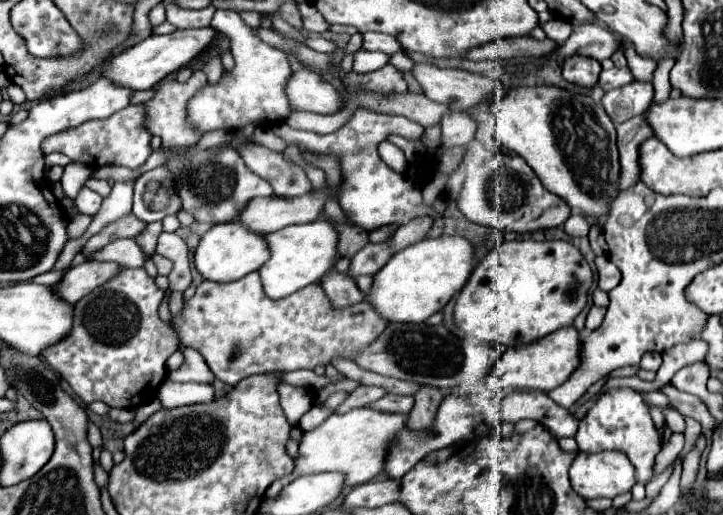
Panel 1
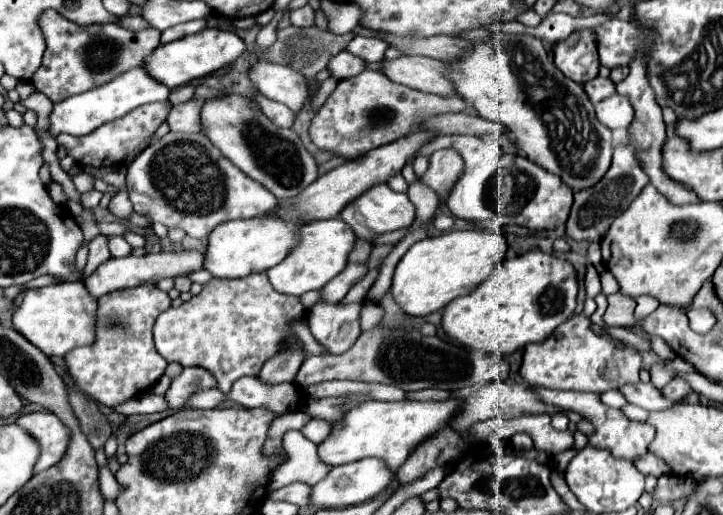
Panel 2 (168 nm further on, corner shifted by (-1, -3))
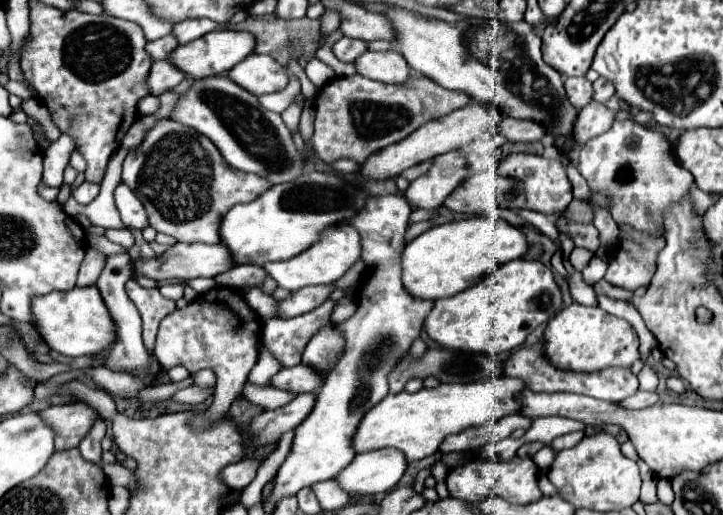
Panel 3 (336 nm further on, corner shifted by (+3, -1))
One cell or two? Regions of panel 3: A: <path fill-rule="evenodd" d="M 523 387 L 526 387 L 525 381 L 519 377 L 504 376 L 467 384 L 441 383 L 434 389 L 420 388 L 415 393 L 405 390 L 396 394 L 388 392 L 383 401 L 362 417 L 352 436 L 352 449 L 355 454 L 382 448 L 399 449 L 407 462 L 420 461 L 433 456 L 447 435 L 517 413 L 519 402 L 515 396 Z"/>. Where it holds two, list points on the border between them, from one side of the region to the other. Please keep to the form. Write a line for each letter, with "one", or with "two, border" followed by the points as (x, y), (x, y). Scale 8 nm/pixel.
A: one

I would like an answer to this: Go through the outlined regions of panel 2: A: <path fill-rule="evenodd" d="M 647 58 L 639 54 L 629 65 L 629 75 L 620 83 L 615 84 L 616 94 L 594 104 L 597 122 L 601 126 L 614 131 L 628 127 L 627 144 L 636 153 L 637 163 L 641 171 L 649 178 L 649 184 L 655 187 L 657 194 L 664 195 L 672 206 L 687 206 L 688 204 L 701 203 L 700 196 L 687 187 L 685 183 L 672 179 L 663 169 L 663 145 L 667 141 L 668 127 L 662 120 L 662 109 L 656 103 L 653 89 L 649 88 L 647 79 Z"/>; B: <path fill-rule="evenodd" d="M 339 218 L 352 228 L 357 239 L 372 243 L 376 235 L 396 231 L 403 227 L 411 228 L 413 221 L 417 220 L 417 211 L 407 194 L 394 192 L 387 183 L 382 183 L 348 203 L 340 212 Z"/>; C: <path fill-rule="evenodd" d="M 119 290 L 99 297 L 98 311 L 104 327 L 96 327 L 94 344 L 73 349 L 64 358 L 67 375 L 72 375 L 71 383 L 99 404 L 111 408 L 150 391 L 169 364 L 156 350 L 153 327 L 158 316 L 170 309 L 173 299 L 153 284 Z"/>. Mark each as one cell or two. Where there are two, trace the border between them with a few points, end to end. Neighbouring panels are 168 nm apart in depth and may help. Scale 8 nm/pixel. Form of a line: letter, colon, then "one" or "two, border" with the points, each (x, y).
A: two, border (616, 94), (623, 95), (632, 108), (633, 118), (628, 127)
B: one
C: one

